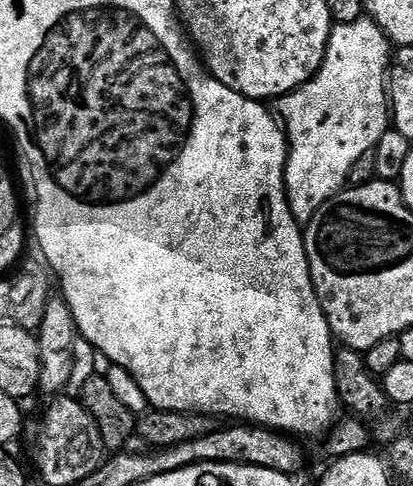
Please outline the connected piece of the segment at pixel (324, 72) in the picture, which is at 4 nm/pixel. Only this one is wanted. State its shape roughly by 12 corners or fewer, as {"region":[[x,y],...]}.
{"region":[[336,23],[318,72],[278,99],[300,224],[389,129],[392,43]]}

